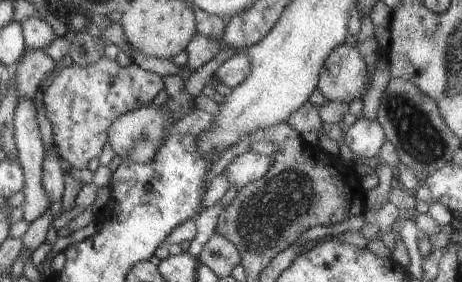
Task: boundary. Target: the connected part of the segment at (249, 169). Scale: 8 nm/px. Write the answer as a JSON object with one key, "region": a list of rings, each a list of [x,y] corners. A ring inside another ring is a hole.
{"region":[[[250,150],[235,157],[222,174],[226,175],[232,187],[241,188],[262,177],[272,167],[272,161],[272,154],[260,155]]]}

